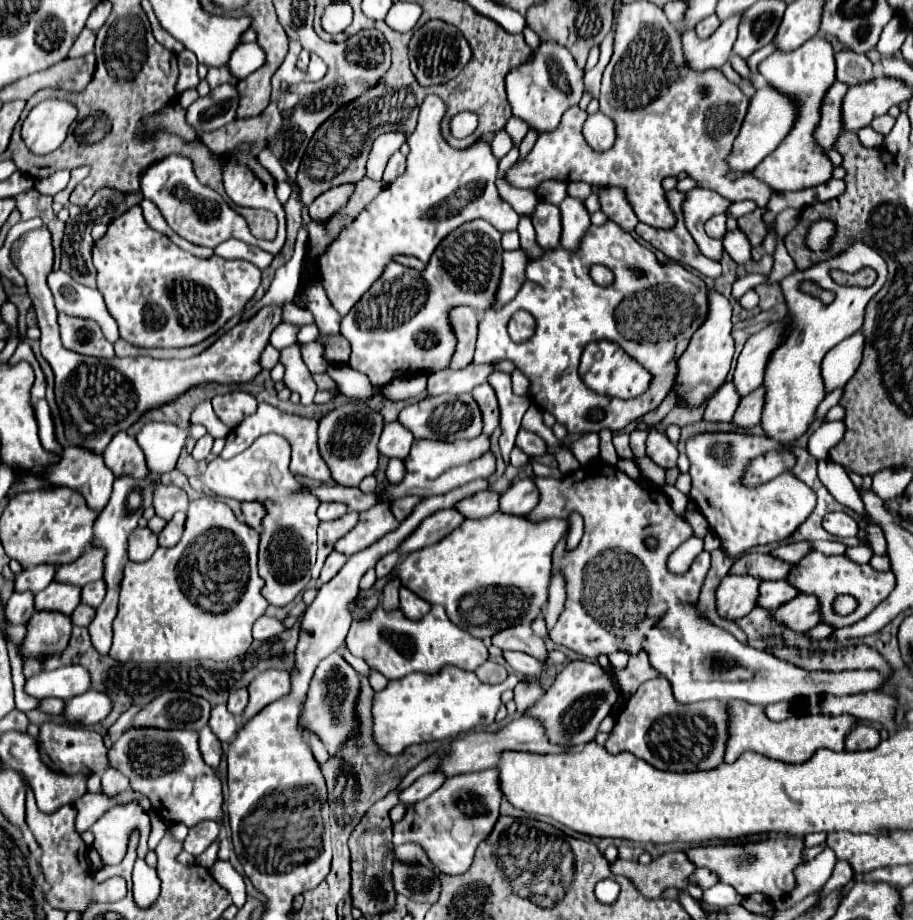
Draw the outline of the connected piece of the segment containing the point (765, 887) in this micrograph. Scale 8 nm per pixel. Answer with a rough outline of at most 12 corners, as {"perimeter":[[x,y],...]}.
{"perimeter":[[803,837],[695,847],[697,867],[741,895],[795,887]]}

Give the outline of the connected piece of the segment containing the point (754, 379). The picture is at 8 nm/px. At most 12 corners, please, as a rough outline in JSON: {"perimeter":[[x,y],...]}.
{"perimeter":[[783,321],[753,335],[737,359],[739,397],[761,387],[767,357],[779,345]]}

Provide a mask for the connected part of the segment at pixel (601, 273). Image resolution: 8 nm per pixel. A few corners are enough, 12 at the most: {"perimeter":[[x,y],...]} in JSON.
{"perimeter":[[594,265],[590,276],[601,286],[614,281],[613,272],[602,265]]}

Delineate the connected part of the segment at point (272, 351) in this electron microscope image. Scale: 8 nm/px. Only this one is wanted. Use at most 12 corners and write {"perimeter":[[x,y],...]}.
{"perimeter":[[271,343],[259,357],[261,369],[269,371],[279,363],[279,351]]}

